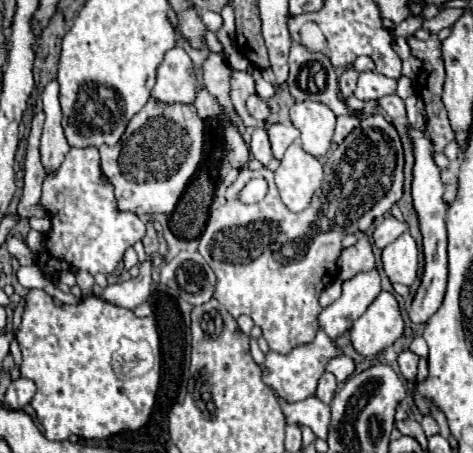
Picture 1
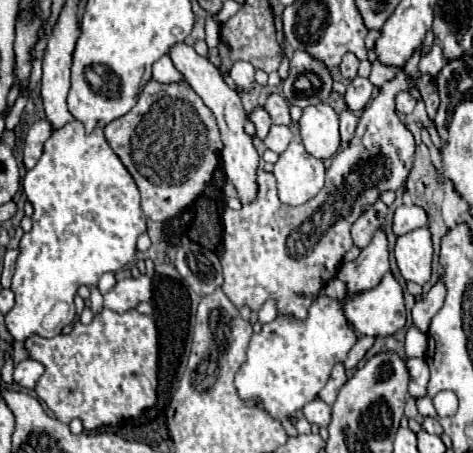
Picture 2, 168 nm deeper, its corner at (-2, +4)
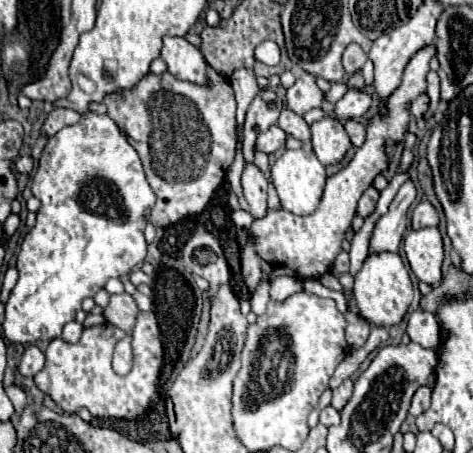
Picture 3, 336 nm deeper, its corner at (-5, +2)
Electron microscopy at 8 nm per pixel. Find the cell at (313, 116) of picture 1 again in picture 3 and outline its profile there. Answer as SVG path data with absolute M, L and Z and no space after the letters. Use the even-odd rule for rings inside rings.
M325 116L319 122L313 122L313 150L321 164L337 164L343 160L347 150L351 148L349 134L345 134L345 128L339 120Z

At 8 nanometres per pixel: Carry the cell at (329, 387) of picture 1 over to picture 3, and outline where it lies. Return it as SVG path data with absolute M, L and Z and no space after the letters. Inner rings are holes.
M345 380L341 386L337 386L335 390L333 390L333 400L331 400L331 406L335 408L335 410L343 410L343 406L349 402L349 398L351 398L351 394L353 394L354 383L351 380Z

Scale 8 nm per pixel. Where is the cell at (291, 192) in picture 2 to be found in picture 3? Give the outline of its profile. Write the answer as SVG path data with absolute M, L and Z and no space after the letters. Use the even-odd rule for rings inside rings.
M301 148L301 150L285 150L281 158L271 166L271 182L277 190L277 196L281 200L281 206L293 214L309 216L313 210L317 210L323 188L325 188L325 166L317 160L313 150Z

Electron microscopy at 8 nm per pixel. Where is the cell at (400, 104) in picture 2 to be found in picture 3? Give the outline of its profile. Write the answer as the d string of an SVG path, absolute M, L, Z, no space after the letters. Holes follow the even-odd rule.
M421 94L417 100L411 102L411 114L419 120L425 112L429 110L429 96L427 94Z

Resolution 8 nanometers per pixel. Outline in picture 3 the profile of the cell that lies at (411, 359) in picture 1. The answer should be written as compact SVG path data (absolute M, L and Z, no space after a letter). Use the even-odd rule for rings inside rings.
M421 386L421 388L415 392L415 396L413 396L409 414L413 414L413 416L423 414L423 412L429 408L429 400L431 400L431 388L429 388L429 386Z

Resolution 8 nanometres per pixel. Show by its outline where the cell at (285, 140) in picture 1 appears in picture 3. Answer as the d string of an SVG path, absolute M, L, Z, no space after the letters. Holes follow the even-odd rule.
M271 126L269 130L261 132L255 140L255 148L259 152L265 152L265 154L273 154L277 150L281 150L285 146L285 138L287 134L279 128L279 126Z

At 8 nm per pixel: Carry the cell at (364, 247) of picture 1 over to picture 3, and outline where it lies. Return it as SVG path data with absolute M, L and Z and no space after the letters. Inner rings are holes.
M369 186L369 190L365 190L365 194L363 194L361 200L359 200L357 214L361 214L361 216L369 216L369 214L375 210L377 198L379 198L379 192L377 192L373 186Z

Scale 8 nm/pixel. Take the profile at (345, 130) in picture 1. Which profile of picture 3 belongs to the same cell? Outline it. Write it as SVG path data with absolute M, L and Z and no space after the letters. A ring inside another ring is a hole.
M347 120L343 126L345 126L347 134L351 136L353 146L361 146L361 144L365 142L365 126L363 126L361 122L357 122L357 120Z

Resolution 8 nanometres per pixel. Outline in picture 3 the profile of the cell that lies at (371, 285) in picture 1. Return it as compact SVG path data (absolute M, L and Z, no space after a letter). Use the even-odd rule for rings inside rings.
M407 180L399 188L393 202L389 204L387 214L377 220L373 236L371 236L369 252L397 252L399 250L401 238L407 228L407 210L413 204L415 196L417 196L415 184Z

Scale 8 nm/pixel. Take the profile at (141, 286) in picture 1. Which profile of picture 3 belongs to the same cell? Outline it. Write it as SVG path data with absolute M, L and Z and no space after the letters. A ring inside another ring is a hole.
M123 292L123 294L113 294L109 304L105 306L105 320L117 328L121 328L125 334L131 334L133 332L133 326L135 326L135 320L137 320L137 304L135 300Z

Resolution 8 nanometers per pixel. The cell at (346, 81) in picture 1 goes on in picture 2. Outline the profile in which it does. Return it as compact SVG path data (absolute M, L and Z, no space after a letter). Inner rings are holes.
M346 54L342 58L342 64L340 64L340 72L346 80L354 80L358 76L358 58L354 54Z

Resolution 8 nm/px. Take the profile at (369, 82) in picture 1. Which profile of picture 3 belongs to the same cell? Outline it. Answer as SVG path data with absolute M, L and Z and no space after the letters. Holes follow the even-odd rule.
M347 90L347 94L335 104L335 118L337 120L353 120L363 116L371 106L371 96L361 94L359 90Z

